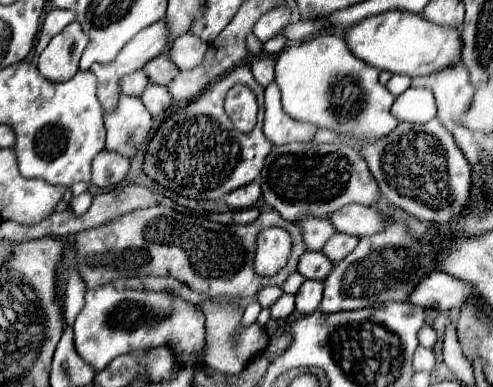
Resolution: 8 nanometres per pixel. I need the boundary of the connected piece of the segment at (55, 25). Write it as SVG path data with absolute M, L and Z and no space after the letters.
M53 8L43 20L43 26L41 26L41 32L39 32L39 38L37 38L37 46L35 46L35 58L43 52L43 48L49 44L49 40L55 34L59 34L67 24L71 24L73 20L75 20L75 12L73 10Z

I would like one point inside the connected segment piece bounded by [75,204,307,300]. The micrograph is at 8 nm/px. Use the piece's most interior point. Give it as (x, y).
(209, 257)

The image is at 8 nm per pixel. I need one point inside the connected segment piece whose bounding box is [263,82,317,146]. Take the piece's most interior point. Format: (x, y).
(279, 128)

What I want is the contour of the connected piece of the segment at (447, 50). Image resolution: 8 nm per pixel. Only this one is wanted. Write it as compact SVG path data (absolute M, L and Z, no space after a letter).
M389 10L365 18L345 32L345 42L349 42L347 46L351 46L351 52L357 58L363 58L377 70L389 70L393 74L405 74L411 78L429 76L459 64L463 48L461 34L455 26L441 26L407 10Z

